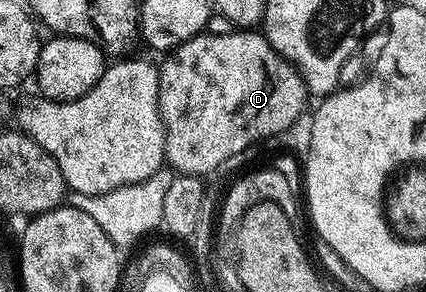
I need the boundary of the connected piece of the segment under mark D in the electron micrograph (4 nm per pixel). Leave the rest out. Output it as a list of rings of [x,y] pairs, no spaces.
[[[239,28],[225,36],[213,36],[206,32],[198,34],[196,38],[191,38],[188,42],[182,42],[180,46],[175,47],[166,55],[163,66],[158,67],[159,72],[159,115],[163,117],[163,129],[167,131],[165,136],[165,162],[171,170],[180,174],[198,174],[208,176],[215,174],[219,165],[229,160],[229,156],[237,156],[237,152],[242,150],[251,150],[254,142],[259,142],[262,138],[271,138],[274,134],[283,134],[299,117],[303,114],[303,105],[309,99],[309,91],[306,84],[303,83],[302,73],[296,67],[292,66],[286,58],[282,58],[269,45],[267,39],[262,33],[252,32],[247,28]]]

